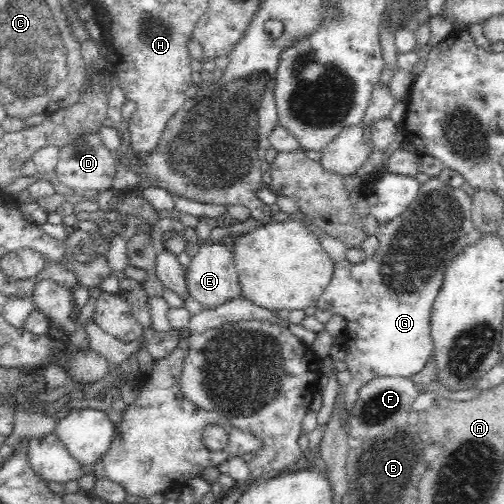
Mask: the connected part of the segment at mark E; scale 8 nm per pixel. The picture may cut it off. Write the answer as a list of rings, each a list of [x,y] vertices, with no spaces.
[[[204,238],[198,242],[197,253],[191,258],[190,270],[187,274],[187,289],[203,308],[218,306],[232,299],[238,299],[242,287],[239,283],[238,268],[234,259],[234,252],[224,243]]]

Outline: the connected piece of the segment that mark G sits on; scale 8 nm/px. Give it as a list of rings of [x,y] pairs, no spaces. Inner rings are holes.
[[[430,176],[425,184],[419,186],[418,196],[413,204],[410,204],[400,216],[396,216],[388,222],[379,224],[376,231],[376,236],[379,240],[379,248],[375,254],[372,256],[366,256],[364,262],[359,264],[351,264],[347,260],[343,262],[336,262],[335,270],[330,281],[330,284],[324,289],[322,296],[315,302],[314,306],[316,308],[321,308],[322,310],[327,310],[331,314],[338,314],[343,316],[346,320],[346,345],[347,353],[344,360],[344,366],[350,371],[353,376],[350,384],[347,384],[345,388],[341,390],[341,396],[343,397],[343,404],[345,406],[345,412],[353,408],[354,402],[356,401],[358,388],[364,386],[366,382],[374,380],[376,376],[404,376],[409,377],[416,372],[420,372],[424,368],[424,364],[428,362],[428,358],[432,355],[434,343],[431,335],[431,322],[430,313],[438,296],[438,291],[443,283],[443,278],[446,273],[447,267],[450,263],[454,261],[454,258],[461,252],[462,248],[466,246],[466,234],[474,228],[473,218],[472,218],[472,198],[469,196],[462,188],[451,188],[450,186],[444,184],[439,179],[439,176]]]

